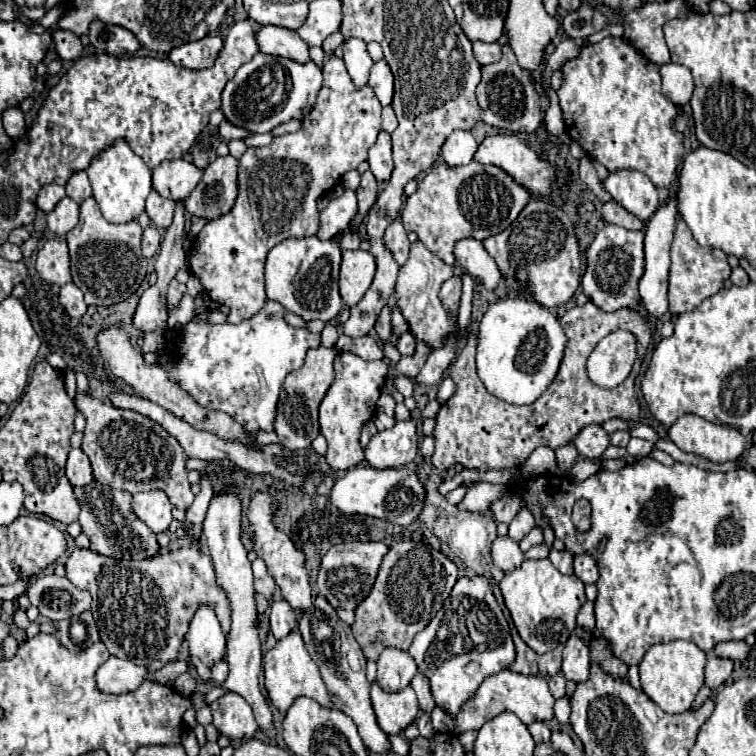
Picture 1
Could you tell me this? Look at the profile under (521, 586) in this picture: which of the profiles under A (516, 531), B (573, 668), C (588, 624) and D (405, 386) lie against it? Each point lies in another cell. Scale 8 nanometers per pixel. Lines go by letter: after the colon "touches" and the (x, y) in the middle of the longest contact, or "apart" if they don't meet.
A: apart
B: touches (569, 637)
C: touches (578, 614)
D: apart

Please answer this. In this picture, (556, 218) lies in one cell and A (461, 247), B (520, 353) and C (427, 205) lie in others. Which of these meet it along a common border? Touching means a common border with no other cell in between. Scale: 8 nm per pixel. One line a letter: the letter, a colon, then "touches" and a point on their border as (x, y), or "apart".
A: touches (492, 259)
B: touches (539, 303)
C: touches (510, 224)

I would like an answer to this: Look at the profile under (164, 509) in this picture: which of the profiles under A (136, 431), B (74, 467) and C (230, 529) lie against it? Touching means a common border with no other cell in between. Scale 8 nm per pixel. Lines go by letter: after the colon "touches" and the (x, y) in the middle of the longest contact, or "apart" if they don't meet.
A: touches (155, 489)
B: apart
C: apart

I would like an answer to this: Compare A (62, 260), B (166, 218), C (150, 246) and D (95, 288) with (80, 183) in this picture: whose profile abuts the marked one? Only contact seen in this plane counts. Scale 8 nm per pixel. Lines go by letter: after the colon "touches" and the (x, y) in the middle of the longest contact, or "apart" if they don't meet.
A: apart
B: apart
C: apart
D: touches (84, 199)

